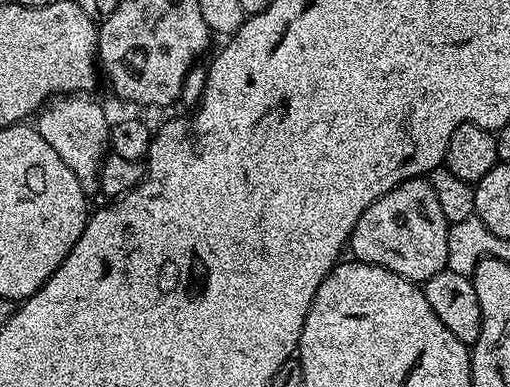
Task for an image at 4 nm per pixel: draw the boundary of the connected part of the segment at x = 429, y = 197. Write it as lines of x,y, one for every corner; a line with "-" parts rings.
413,177
410,181
399,183
387,195
379,195
363,215
355,223
353,233
347,242
347,249
356,260
368,265
378,265
387,271
395,271
395,275
403,275
409,281
423,283
431,279
439,271
447,268
447,235
450,221
443,215
439,207
439,199
435,196
432,180
425,177

